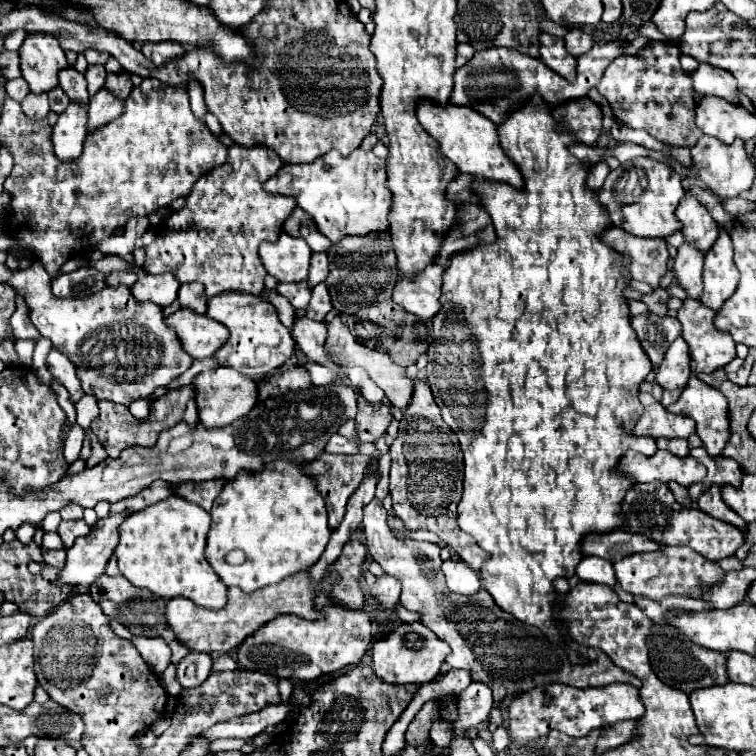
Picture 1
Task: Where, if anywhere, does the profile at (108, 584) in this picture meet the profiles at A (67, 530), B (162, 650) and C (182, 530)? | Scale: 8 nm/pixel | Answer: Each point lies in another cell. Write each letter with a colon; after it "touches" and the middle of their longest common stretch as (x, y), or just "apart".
A: apart
B: touches (134, 633)
C: touches (142, 588)

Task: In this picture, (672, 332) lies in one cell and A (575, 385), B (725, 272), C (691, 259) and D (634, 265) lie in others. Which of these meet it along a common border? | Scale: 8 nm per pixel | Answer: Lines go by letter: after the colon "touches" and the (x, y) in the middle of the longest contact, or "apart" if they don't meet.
A: touches (639, 344)
B: apart
C: apart
D: apart

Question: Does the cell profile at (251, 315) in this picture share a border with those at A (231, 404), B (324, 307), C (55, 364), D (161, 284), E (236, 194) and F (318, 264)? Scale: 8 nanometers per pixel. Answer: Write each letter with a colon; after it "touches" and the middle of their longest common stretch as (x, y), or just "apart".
A: touches (240, 372)
B: apart
C: apart
D: apart
E: touches (235, 292)
F: apart

